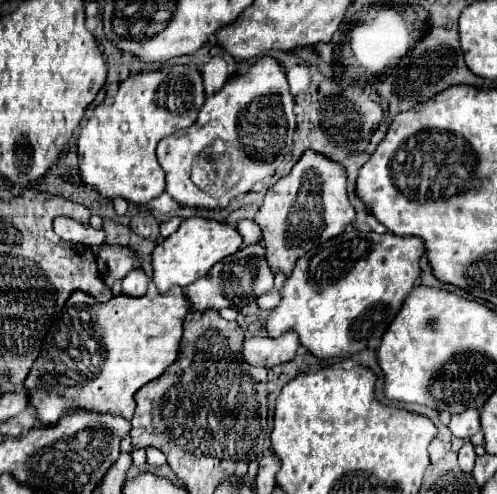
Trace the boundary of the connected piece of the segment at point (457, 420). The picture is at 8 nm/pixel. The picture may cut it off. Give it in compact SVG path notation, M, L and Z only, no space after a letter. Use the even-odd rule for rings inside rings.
M467 409L463 413L457 413L451 417L451 423L449 423L449 431L461 439L473 437L479 429L481 429L481 421L479 421L477 409Z

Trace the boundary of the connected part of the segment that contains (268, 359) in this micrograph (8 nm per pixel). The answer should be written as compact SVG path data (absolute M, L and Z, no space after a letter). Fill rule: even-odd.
M289 331L279 337L253 337L243 343L245 361L251 365L273 367L291 361L299 349L299 335Z

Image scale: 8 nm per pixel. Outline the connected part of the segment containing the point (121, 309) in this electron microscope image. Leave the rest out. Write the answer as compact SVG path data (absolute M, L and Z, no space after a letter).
M149 277L149 289L143 297L131 297L119 293L107 303L97 303L93 295L83 291L73 291L65 301L65 307L47 337L43 339L41 353L29 379L23 387L29 387L31 403L37 409L37 419L41 425L53 425L67 409L91 409L101 413L121 413L131 419L135 411L135 393L149 381L161 377L169 365L175 363L179 353L179 341L183 333L183 321L191 311L189 299L179 287L171 287L167 293L159 293Z

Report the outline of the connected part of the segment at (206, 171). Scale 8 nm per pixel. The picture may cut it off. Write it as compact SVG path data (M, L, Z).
M261 57L245 73L231 77L221 91L205 99L205 105L201 107L197 121L189 129L185 129L179 137L169 135L159 141L157 159L167 177L167 193L181 205L217 209L227 207L235 195L249 191L255 183L273 177L281 167L281 161L293 147L293 105L295 101L289 93L285 69L273 57Z

